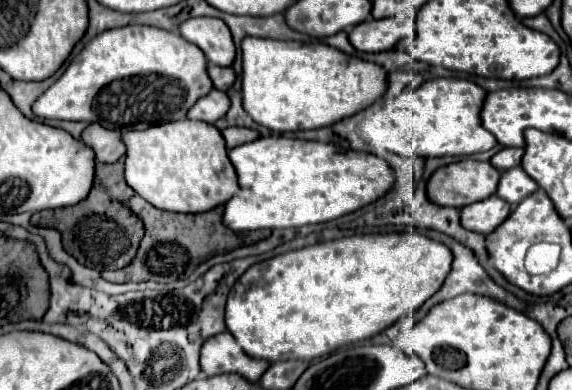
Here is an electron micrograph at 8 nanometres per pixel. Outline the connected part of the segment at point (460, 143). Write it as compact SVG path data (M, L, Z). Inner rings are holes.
M434 78L418 88L406 86L400 96L366 112L358 130L376 150L388 150L406 158L470 156L490 150L496 140L480 124L480 104L486 92L470 80Z

